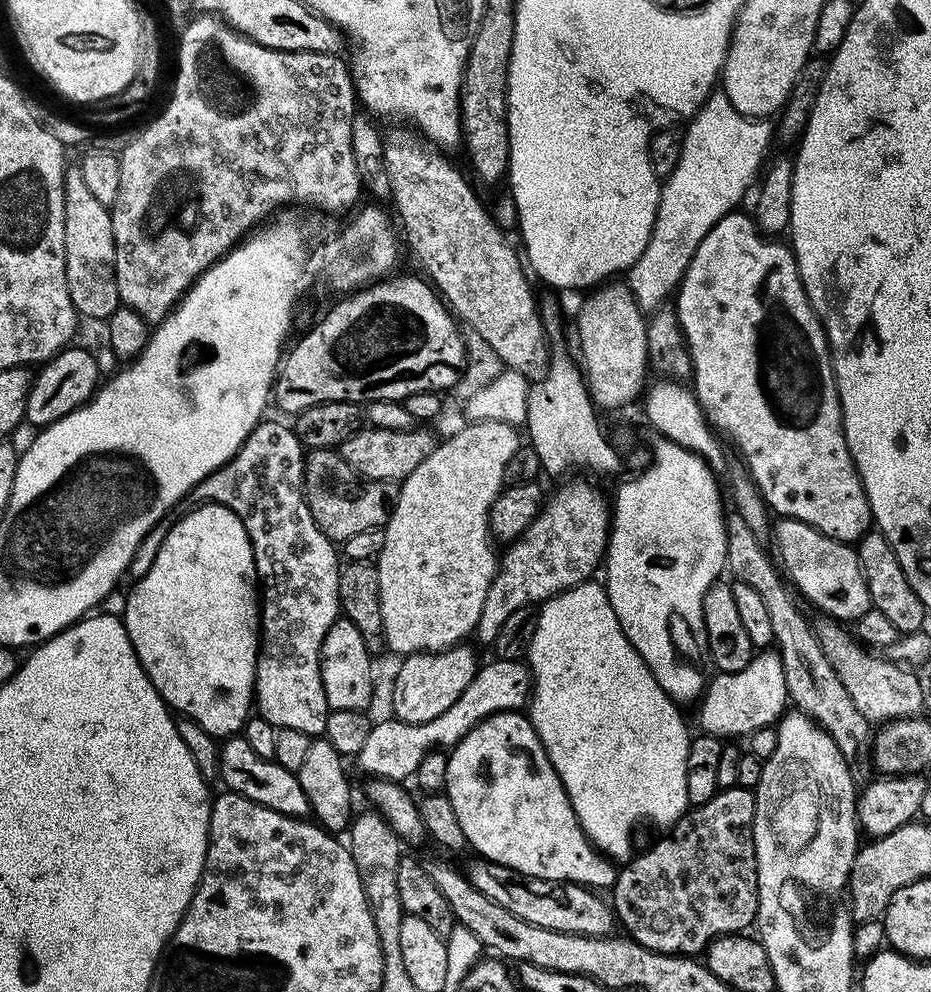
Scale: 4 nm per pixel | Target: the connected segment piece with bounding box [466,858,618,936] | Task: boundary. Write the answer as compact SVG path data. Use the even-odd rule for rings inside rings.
M476 858L466 868L466 875L479 892L486 894L486 898L498 902L498 906L506 906L510 914L518 914L518 918L534 926L559 932L577 932L583 936L611 936L617 927L618 921L611 903L605 897L603 900L599 891L585 888L583 884L534 878L483 858Z

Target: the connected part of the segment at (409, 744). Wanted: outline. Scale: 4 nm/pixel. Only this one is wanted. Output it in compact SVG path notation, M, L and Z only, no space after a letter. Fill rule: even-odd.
M523 659L489 660L489 664L481 663L477 667L470 686L458 694L458 702L454 702L454 706L449 706L444 713L438 714L438 718L430 718L430 722L421 724L402 722L395 718L377 719L362 750L358 750L354 758L354 764L365 772L365 777L404 782L407 776L408 779L415 777L426 754L455 748L456 743L466 738L466 734L470 734L470 730L474 730L474 726L481 720L499 712L523 709L532 695L532 671L527 663Z

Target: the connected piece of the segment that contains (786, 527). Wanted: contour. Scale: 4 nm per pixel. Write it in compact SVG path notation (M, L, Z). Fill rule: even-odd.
M777 519L774 536L775 532L775 555L783 575L801 597L804 595L814 607L821 608L825 617L837 622L855 622L872 607L860 559L851 543L830 538L801 520Z

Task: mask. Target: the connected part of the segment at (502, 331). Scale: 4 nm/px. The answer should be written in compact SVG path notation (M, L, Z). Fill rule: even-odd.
M396 132L392 140L390 136L384 145L384 161L392 183L390 200L391 203L396 203L395 215L398 220L400 215L400 220L404 223L403 235L407 247L409 244L416 251L421 266L428 271L427 279L440 292L451 311L469 329L490 342L491 349L498 354L505 369L518 371L527 378L539 377L548 367L550 346L544 324L540 321L538 296L537 293L532 293L532 288L528 285L529 273L521 253L516 253L508 245L503 230L492 221L491 214L484 209L483 202L468 185L467 178L444 157L447 155L419 135L416 136L411 136L408 132Z

